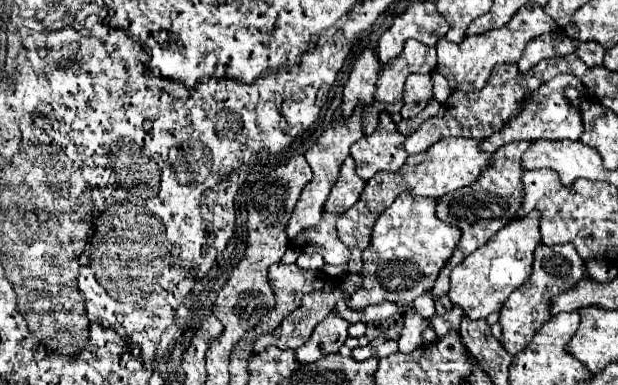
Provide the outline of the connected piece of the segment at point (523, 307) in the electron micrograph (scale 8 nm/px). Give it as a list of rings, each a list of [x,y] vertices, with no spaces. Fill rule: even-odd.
[[[541,243],[537,247],[535,263],[533,263],[533,271],[531,271],[529,279],[507,297],[507,301],[501,309],[501,315],[499,315],[499,323],[503,327],[501,343],[509,355],[517,355],[519,351],[523,351],[531,343],[535,333],[553,317],[551,315],[551,297],[565,293],[567,289],[575,289],[575,281],[589,279],[583,265],[585,265],[585,261],[577,255],[575,247],[569,243],[553,245],[553,247]]]

